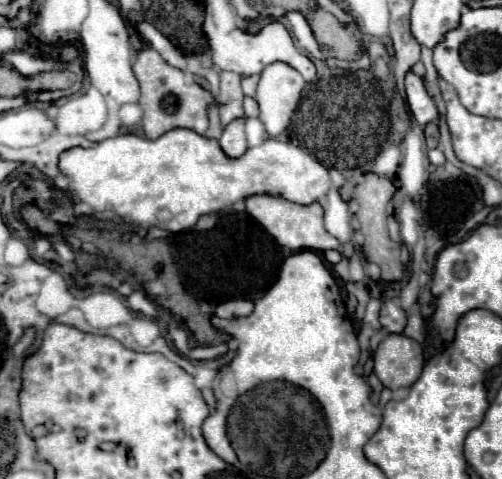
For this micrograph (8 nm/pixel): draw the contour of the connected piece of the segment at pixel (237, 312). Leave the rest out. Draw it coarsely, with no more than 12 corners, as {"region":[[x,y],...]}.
{"region":[[228,300],[216,308],[218,318],[250,316],[254,302]]}

